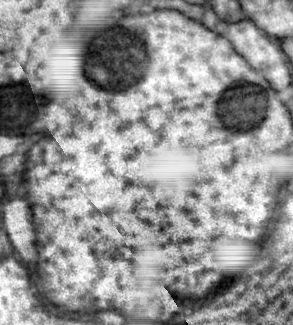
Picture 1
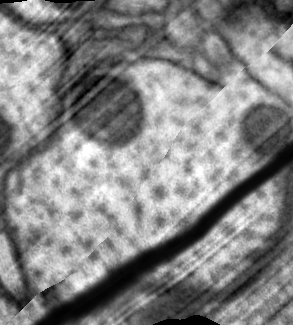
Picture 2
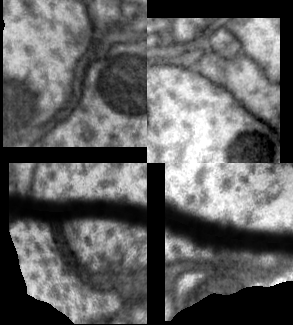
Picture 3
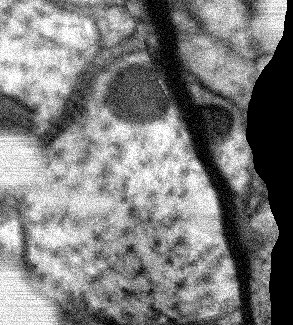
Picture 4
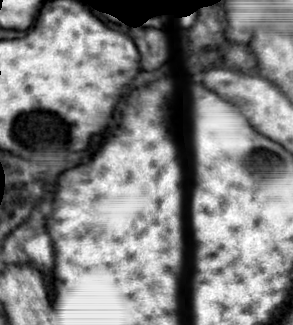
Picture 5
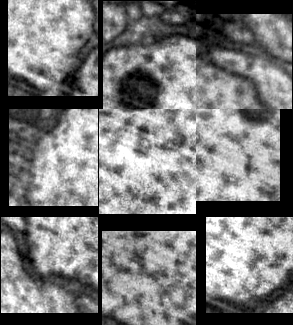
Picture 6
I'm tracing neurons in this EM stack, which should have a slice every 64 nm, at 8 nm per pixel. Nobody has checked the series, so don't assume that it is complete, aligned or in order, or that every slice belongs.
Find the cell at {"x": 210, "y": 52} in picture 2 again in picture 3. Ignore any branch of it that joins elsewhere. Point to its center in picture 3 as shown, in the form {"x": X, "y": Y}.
{"x": 221, "y": 41}

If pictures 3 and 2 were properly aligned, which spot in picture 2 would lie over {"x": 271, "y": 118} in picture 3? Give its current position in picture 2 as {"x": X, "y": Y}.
{"x": 287, "y": 91}

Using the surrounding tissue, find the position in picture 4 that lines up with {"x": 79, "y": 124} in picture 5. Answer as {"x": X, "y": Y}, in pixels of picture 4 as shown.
{"x": 40, "y": 107}

